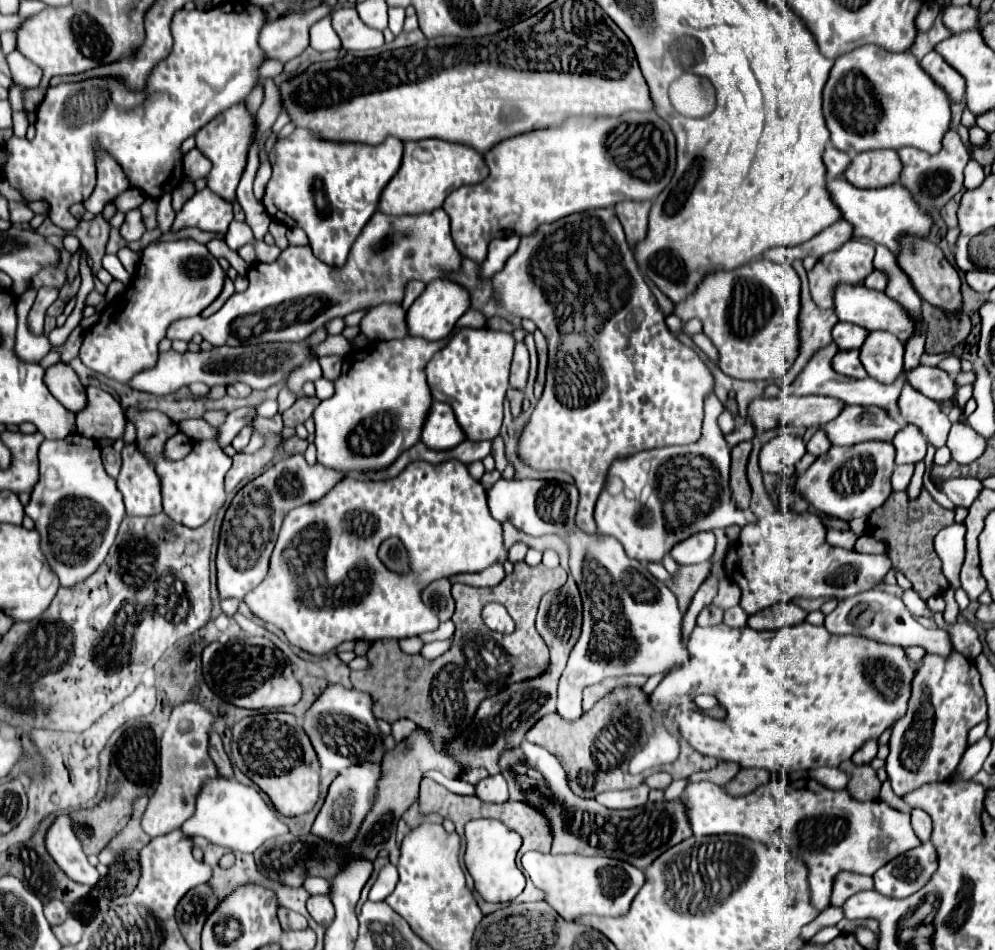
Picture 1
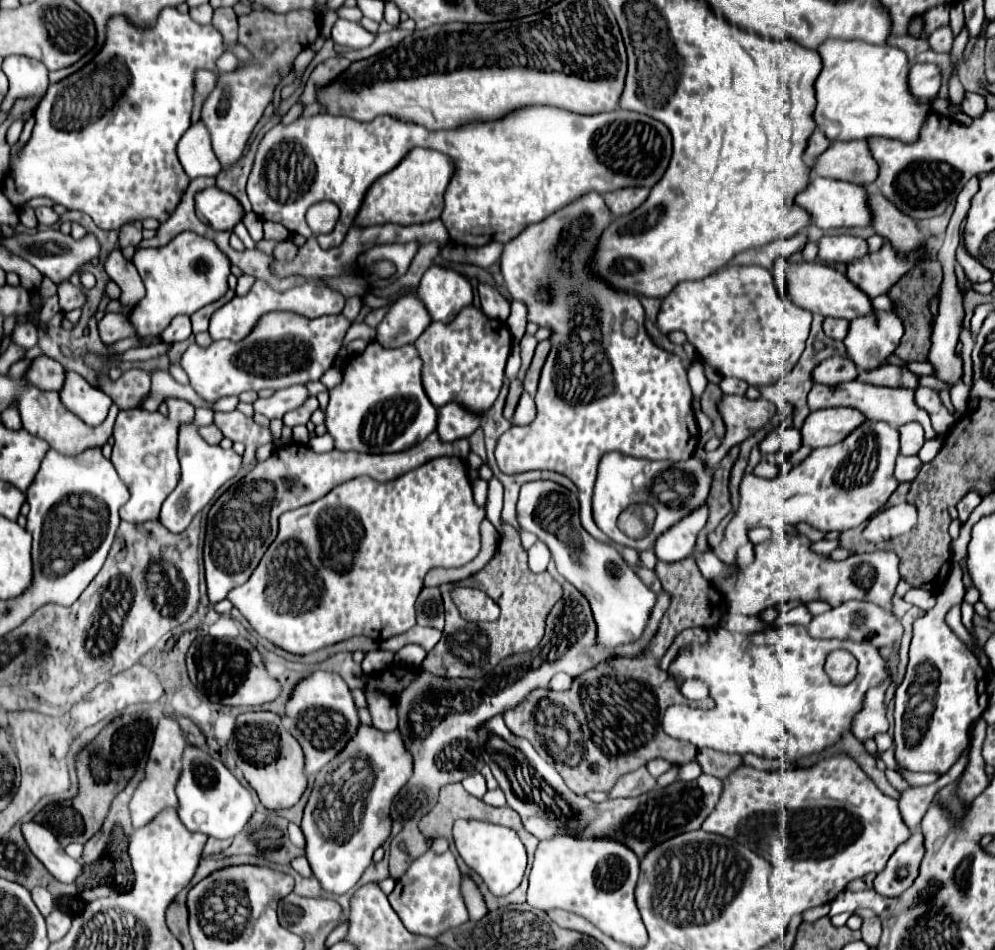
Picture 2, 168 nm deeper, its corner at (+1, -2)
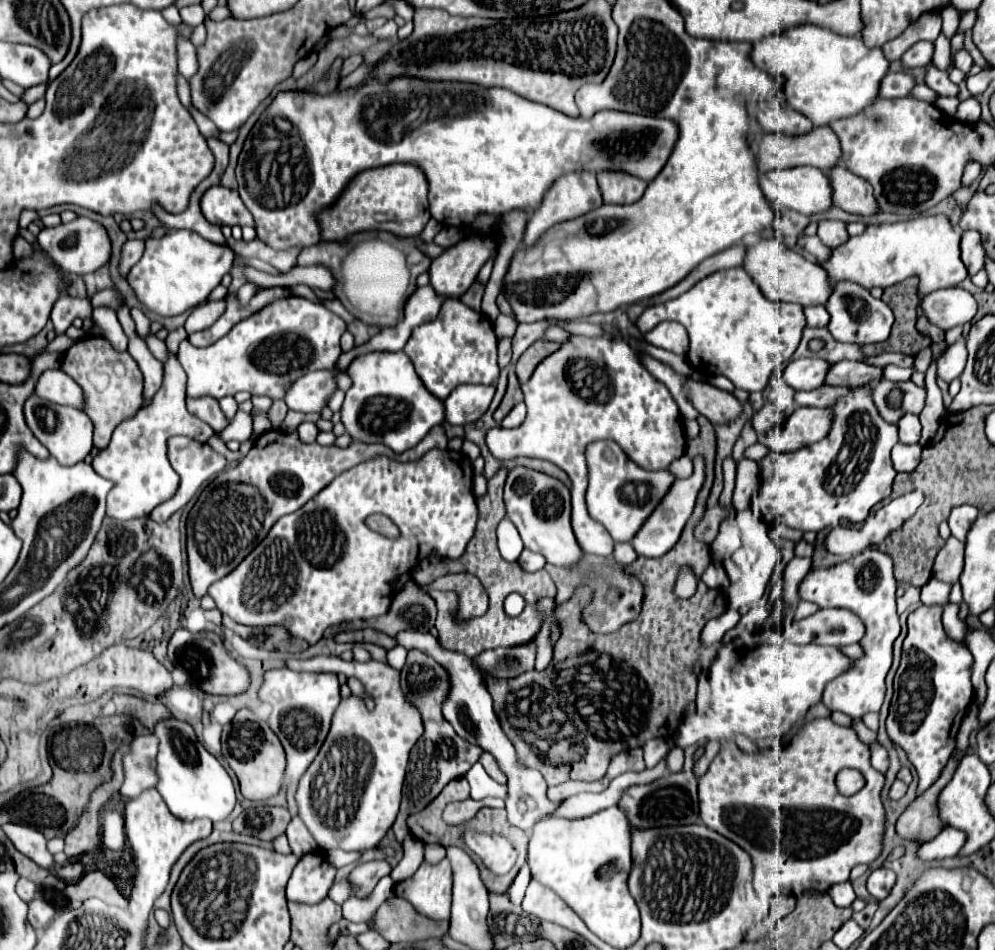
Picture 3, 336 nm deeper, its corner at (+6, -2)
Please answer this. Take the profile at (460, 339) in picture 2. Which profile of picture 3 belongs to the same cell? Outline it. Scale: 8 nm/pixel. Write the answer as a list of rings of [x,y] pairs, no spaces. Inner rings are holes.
[[[456,298],[442,304],[436,320],[414,328],[404,352],[412,360],[424,386],[436,396],[446,398],[458,384],[490,386],[498,380],[498,338],[486,314],[476,312]]]

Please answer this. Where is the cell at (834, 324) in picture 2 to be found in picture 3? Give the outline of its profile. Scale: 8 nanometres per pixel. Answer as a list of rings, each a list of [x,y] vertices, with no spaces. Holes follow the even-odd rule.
[[[824,306],[804,308],[804,314],[806,314],[808,326],[812,326],[812,328],[826,328],[830,322],[830,314],[824,310]]]

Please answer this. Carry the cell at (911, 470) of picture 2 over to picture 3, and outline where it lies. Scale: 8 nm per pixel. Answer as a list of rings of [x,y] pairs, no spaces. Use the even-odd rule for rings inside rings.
[[[896,444],[892,448],[892,464],[894,464],[894,470],[896,472],[912,472],[918,462],[920,462],[920,452],[922,452],[922,446],[920,444],[912,444],[912,446],[906,446],[906,444]]]

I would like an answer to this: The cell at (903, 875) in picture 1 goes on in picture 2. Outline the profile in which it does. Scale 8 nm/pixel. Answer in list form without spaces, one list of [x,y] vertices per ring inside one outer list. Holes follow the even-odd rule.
[[[913,830],[913,834],[899,846],[889,858],[883,872],[875,878],[875,892],[881,896],[899,896],[905,892],[919,874],[919,862],[923,858],[923,834]]]

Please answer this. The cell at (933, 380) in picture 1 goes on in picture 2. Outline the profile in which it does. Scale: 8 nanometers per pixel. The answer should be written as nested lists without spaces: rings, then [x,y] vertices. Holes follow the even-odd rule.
[[[883,364],[867,372],[859,372],[857,380],[871,382],[875,386],[889,386],[889,388],[917,388],[917,378],[913,372],[909,372],[905,366],[891,366]]]

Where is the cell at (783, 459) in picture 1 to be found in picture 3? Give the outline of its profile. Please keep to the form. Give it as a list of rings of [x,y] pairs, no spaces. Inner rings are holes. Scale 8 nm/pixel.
[[[766,404],[752,418],[752,426],[754,426],[754,430],[756,430],[758,436],[764,436],[770,428],[783,426],[785,422],[784,418],[786,418],[784,413],[779,411],[774,404]]]

